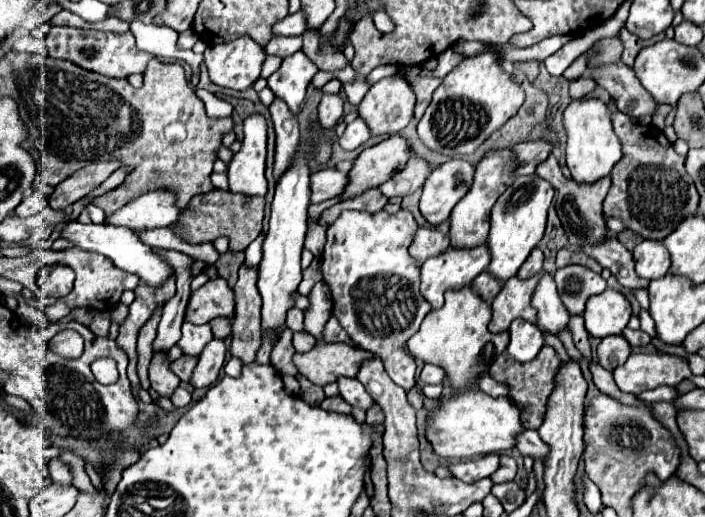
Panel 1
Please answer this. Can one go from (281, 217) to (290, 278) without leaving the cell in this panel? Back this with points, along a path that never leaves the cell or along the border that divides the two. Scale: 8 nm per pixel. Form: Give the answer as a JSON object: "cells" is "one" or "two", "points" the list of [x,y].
{"cells":"one","points":[[291,277]]}

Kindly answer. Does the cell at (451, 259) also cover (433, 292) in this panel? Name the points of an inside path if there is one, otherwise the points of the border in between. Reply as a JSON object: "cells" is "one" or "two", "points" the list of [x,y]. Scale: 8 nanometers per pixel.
{"cells":"one","points":[[442,276]]}

